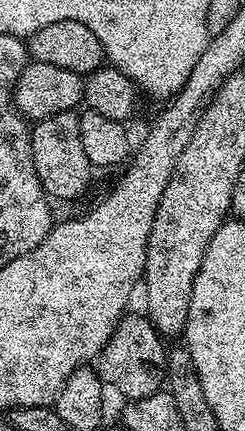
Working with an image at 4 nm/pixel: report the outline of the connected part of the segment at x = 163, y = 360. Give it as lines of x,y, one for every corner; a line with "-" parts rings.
124,315
113,330
109,342
97,357
97,371
104,385
116,388
128,401
149,398
149,394
160,391
164,387
167,370
168,349
163,348
164,337
151,325
146,315

